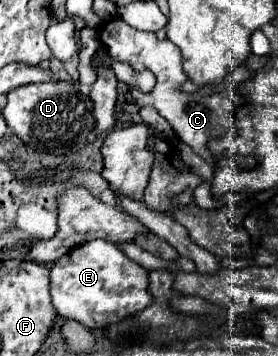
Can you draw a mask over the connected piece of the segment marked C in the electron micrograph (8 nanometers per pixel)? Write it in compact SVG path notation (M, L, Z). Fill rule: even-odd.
M112 18L110 22L104 22L98 30L98 38L102 46L108 50L110 58L116 62L130 64L136 72L150 70L156 76L156 86L152 92L142 92L136 86L128 86L128 92L138 108L154 108L162 118L168 120L168 124L174 128L174 132L180 136L182 142L186 142L198 156L202 156L208 162L214 162L210 152L206 150L206 142L210 138L218 138L224 134L230 134L234 130L232 112L242 104L240 96L236 96L232 90L212 92L206 96L200 94L188 94L182 90L182 84L188 80L182 68L180 48L172 44L168 38L160 40L154 32L140 32L132 26L128 26L122 18Z

